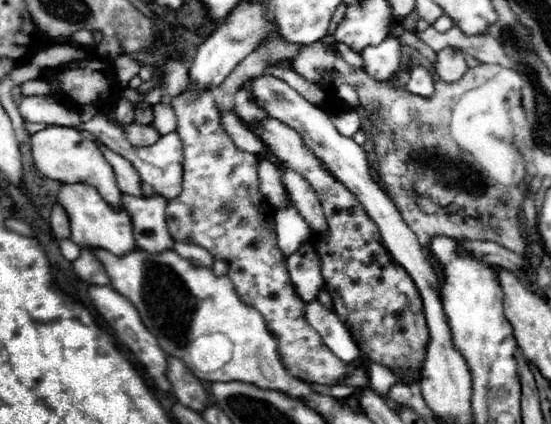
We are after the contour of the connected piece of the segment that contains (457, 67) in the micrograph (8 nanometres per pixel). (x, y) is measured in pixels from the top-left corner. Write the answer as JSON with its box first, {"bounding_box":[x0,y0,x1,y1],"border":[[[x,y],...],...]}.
{"bounding_box":[434,47,468,83],"border":[[[446,47],[436,53],[436,63],[434,63],[434,73],[440,81],[444,83],[454,83],[466,73],[468,65],[464,61],[462,51]]]}

